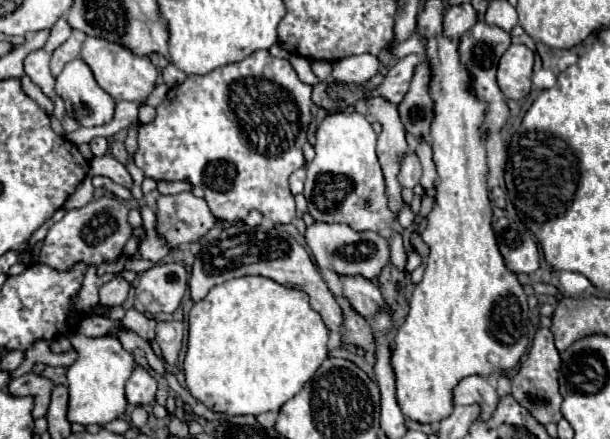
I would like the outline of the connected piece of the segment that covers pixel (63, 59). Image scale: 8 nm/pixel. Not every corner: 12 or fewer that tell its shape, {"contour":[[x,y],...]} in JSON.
{"contour":[[84,32],[70,38],[52,52],[52,76],[78,58]]}

